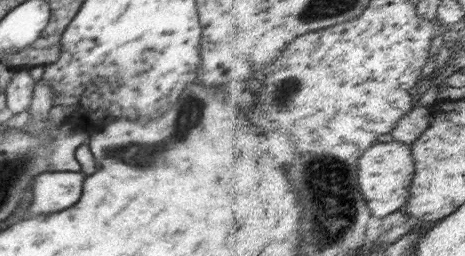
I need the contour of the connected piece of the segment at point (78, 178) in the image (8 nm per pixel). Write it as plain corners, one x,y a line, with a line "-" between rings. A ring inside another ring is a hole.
47,172
35,177
30,210
39,214
58,212
75,205
82,194
86,175
81,172

